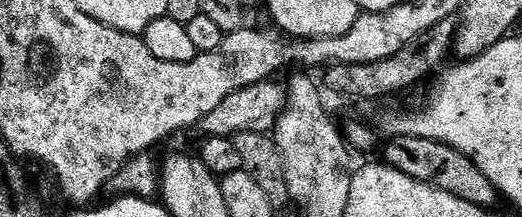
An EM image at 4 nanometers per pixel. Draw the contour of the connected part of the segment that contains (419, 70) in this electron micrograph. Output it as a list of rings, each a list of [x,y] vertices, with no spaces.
[[[452,16],[444,18],[444,22],[436,22],[436,26],[432,26],[432,30],[420,34],[420,38],[416,38],[411,44],[404,46],[404,50],[400,50],[400,54],[396,54],[392,58],[384,58],[384,62],[333,65],[329,69],[330,88],[342,96],[355,96],[358,100],[378,100],[381,96],[392,95],[393,92],[402,92],[405,88],[420,83],[425,76],[433,77],[447,63],[447,61],[445,62],[446,55],[448,57],[451,55],[454,37],[457,35],[458,20]]]

